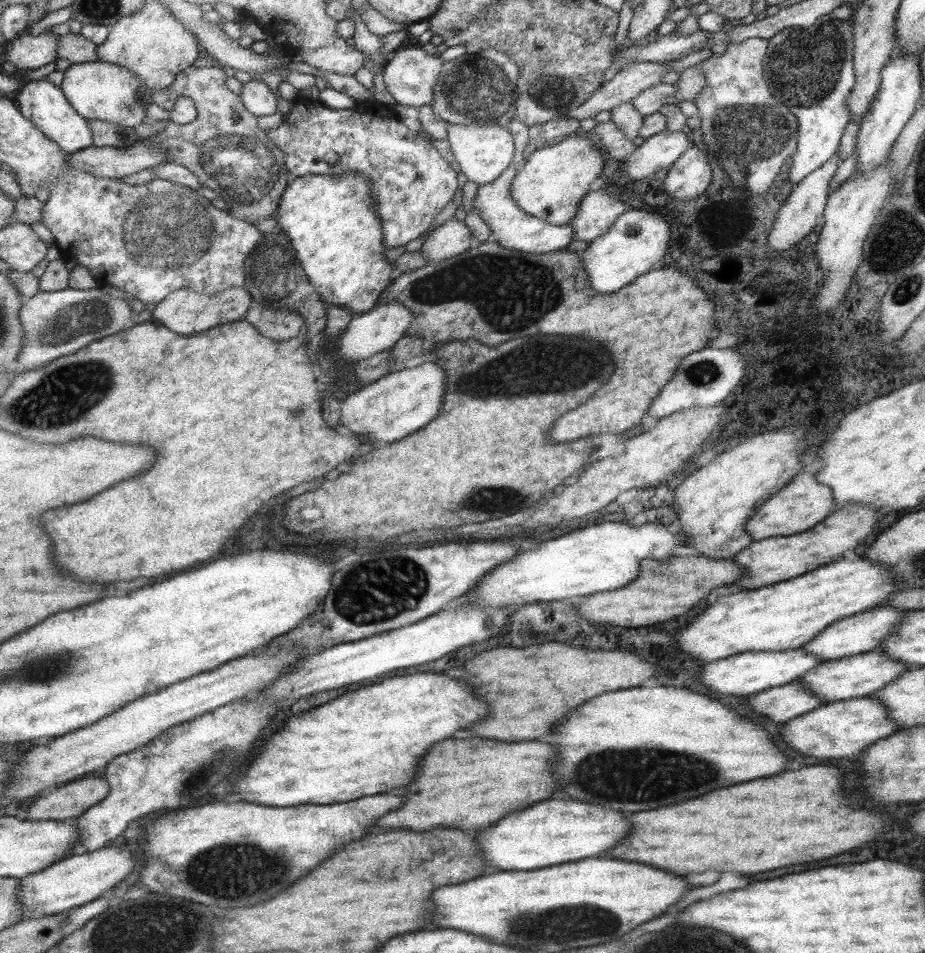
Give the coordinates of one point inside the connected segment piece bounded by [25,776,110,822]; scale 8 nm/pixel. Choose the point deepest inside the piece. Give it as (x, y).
(69, 802)

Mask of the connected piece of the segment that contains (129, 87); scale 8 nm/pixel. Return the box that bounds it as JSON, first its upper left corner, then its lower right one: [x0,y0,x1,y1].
[61,62,154,127]

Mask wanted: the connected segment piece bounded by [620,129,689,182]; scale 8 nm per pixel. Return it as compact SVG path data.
M663 129L644 139L633 153L625 157L620 170L635 182L661 168L669 167L688 148L685 133Z

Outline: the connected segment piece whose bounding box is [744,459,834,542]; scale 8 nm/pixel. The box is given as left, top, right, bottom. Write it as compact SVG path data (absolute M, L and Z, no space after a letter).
M815 459L808 469L795 473L786 485L771 495L758 509L755 509L753 516L744 522L744 530L753 542L764 538L802 533L831 514L834 509L833 494L829 486L814 479L814 474L819 470L821 470L821 463Z

